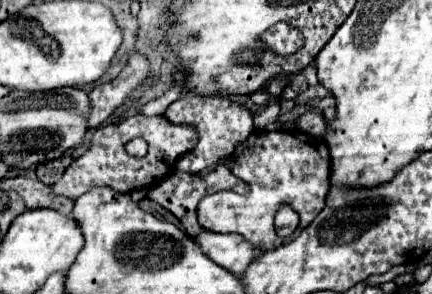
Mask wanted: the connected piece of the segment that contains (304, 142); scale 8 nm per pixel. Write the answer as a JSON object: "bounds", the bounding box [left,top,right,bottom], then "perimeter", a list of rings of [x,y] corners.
{"bounds":[198,130,330,250],"perimeter":[[[256,130],[256,134],[252,134],[232,154],[228,164],[230,164],[230,170],[248,184],[248,192],[236,194],[232,190],[222,190],[212,196],[206,196],[198,204],[198,222],[204,230],[222,232],[222,234],[236,232],[236,234],[242,234],[248,242],[252,242],[260,250],[276,250],[280,244],[284,244],[280,242],[280,236],[276,234],[276,228],[274,228],[274,216],[280,210],[280,206],[292,206],[300,214],[298,232],[306,228],[316,218],[316,214],[324,208],[324,200],[330,190],[330,154],[328,154],[326,142],[318,136],[310,136],[300,130],[274,130],[274,132]]]}

